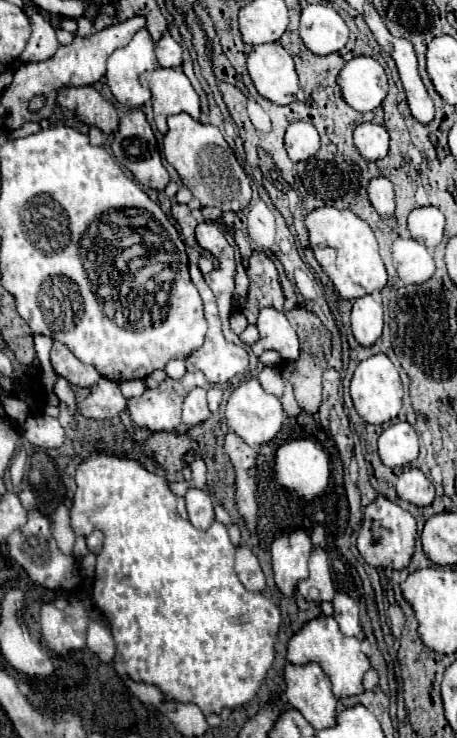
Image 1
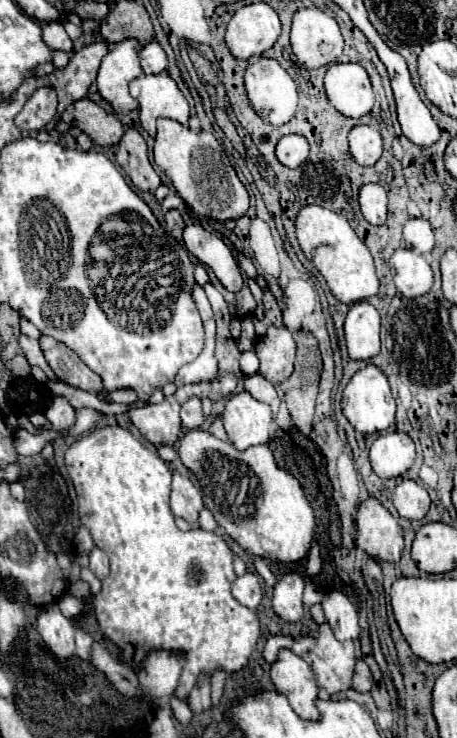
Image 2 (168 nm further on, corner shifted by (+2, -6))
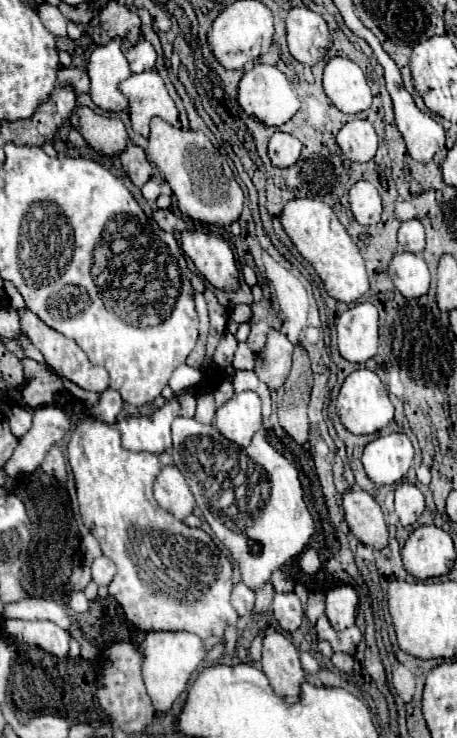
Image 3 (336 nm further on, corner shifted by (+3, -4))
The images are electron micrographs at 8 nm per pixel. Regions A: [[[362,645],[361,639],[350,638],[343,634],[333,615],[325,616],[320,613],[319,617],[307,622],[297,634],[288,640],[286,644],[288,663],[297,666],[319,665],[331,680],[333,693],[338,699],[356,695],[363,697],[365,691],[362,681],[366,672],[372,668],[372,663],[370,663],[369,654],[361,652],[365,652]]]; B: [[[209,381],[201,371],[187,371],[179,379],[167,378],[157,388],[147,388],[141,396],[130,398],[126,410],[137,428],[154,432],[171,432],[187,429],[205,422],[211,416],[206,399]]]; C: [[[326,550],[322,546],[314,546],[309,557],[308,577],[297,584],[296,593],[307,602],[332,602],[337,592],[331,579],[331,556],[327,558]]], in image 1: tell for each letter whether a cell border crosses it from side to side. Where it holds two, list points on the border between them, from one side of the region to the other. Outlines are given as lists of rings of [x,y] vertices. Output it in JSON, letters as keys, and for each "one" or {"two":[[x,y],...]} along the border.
{"A":"one","B":{"two":[[205,389],[203,387],[195,387],[184,398],[181,404],[182,425]]},"C":"one"}

